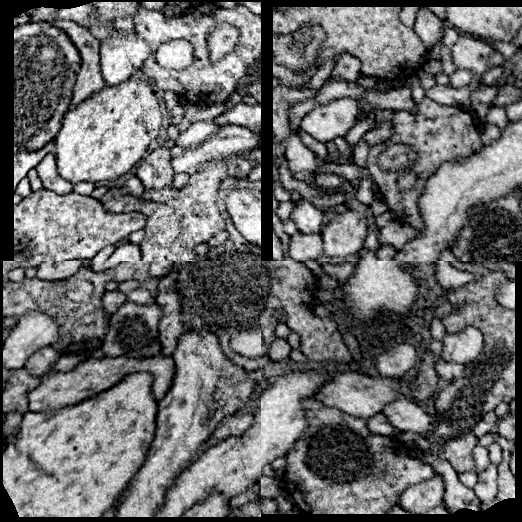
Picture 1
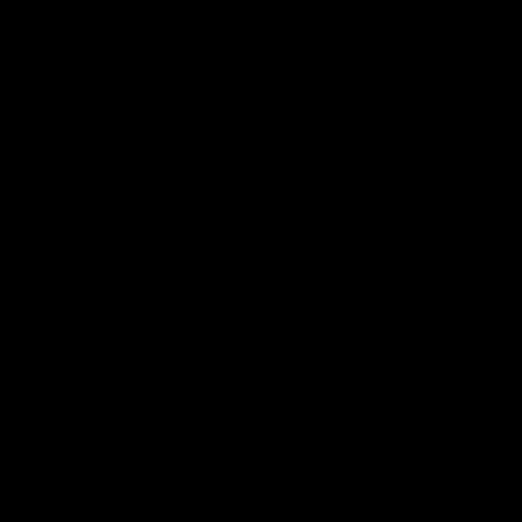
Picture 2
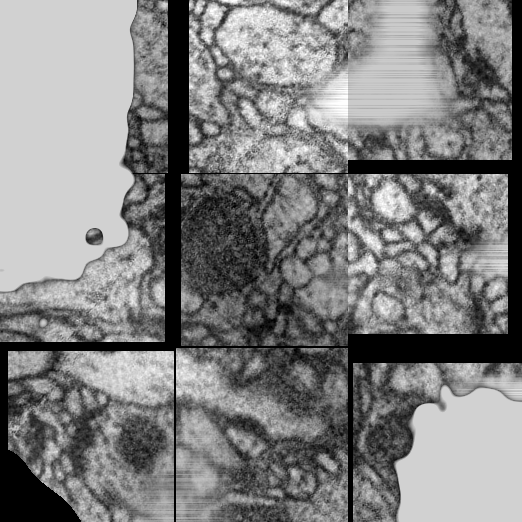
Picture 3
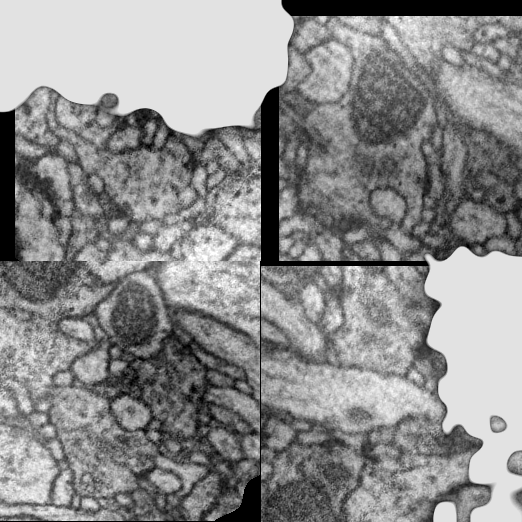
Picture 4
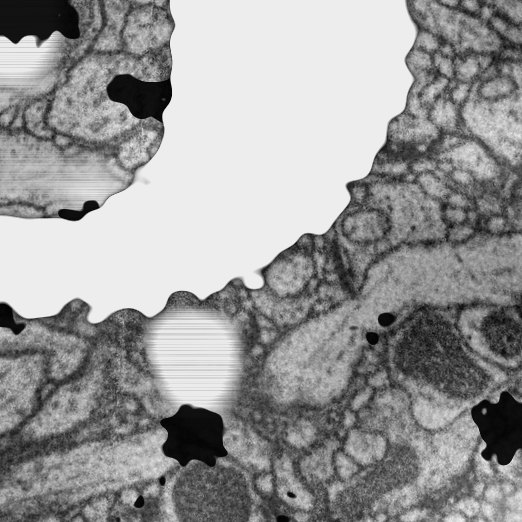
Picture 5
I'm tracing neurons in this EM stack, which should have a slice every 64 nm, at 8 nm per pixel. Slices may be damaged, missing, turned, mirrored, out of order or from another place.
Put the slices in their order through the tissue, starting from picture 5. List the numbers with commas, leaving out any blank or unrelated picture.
5, 1, 3, 4

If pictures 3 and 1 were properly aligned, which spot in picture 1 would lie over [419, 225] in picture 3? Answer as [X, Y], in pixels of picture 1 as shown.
[360, 109]

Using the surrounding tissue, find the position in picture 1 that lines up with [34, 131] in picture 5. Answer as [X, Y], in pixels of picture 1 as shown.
[55, 187]

